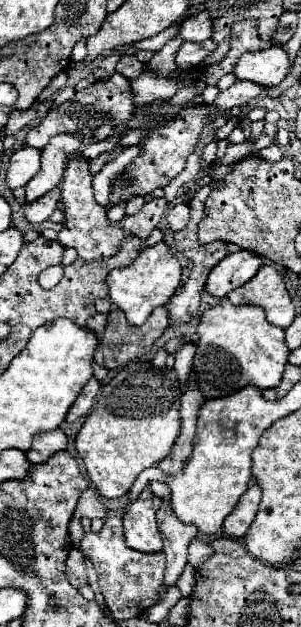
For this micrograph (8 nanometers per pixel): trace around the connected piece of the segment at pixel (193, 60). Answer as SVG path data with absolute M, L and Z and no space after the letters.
M203 41L203 43L183 43L175 55L175 65L179 69L189 69L189 67L197 67L203 63L203 59L215 49L215 43Z

